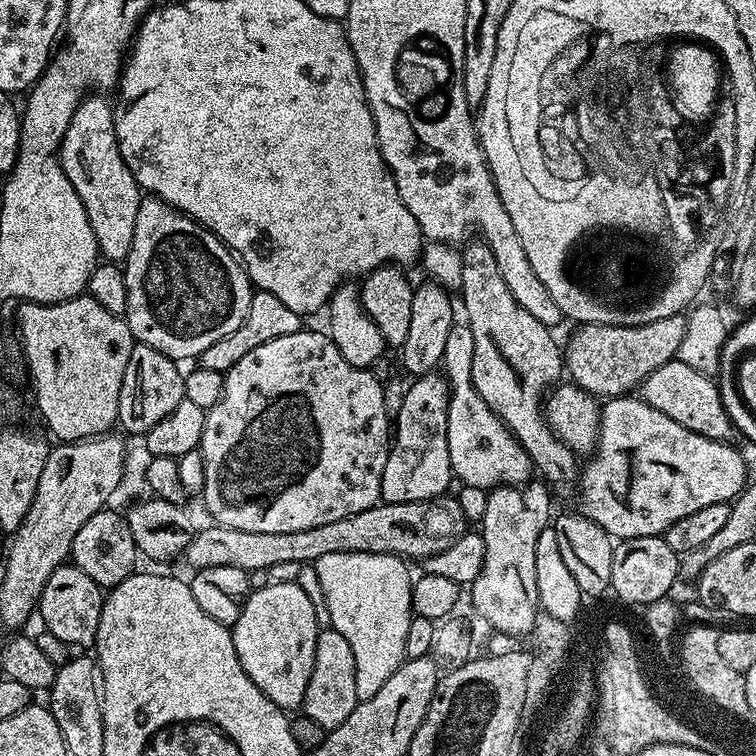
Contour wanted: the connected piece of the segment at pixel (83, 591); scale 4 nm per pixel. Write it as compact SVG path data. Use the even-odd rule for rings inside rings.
M65 562L60 565L58 570L54 570L54 574L50 574L50 578L46 578L46 586L40 595L40 603L38 605L38 616L44 619L43 627L50 634L54 634L54 638L62 638L62 642L66 642L69 646L78 647L84 650L87 646L95 645L96 634L98 632L98 618L102 614L102 606L104 605L105 593L100 585L94 582L94 578L90 578L90 574L86 574L82 569L76 567L71 562Z

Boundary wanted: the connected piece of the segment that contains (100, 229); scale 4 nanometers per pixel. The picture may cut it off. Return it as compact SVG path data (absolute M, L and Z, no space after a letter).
M89 94L80 101L74 110L74 118L70 118L70 126L66 126L66 134L60 140L58 159L66 178L70 178L70 186L78 190L78 198L82 198L82 206L86 206L86 218L90 218L90 230L94 230L99 255L108 262L123 262L134 246L134 222L138 222L142 189L118 150L116 114L104 96L107 95Z

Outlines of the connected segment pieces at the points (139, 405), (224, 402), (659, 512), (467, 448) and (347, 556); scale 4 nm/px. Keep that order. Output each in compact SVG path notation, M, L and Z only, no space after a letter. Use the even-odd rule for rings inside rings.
M133 343L130 362L126 362L126 374L122 374L121 394L118 397L118 424L120 428L125 428L125 433L148 432L150 426L166 418L166 414L170 414L178 402L185 400L185 373L182 370L180 372L180 368L181 365L166 354L142 343Z
M301 330L294 334L286 334L282 338L274 338L270 342L262 342L262 346L254 346L250 354L234 362L231 370L224 373L222 398L204 413L199 450L202 454L202 466L206 470L206 482L202 493L205 510L222 528L254 530L258 534L290 534L296 530L314 530L314 526L326 526L326 522L338 522L338 518L350 518L350 514L362 514L362 510L370 510L374 505L381 503L382 470L386 470L390 447L389 437L388 440L384 437L386 419L383 410L383 390L383 383L375 380L369 369L350 366L350 362L342 358L338 346L334 346L327 331Z
M635 395L609 399L600 410L600 437L596 439L596 451L589 459L593 460L583 465L579 477L578 494L580 490L584 501L578 505L578 511L598 522L598 526L617 541L663 536L674 522L703 510L705 506L732 502L743 491L750 480L748 464L734 445L723 440L711 440L686 430L686 426L678 426L674 418L666 418L662 410L654 410L654 406Z
M466 322L453 323L450 335L446 338L446 350L442 361L442 372L448 381L447 408L447 446L450 451L450 462L453 475L463 485L478 486L487 491L501 486L522 486L534 472L532 461L525 448L499 416L492 411L487 402L477 392L473 380L474 370L474 334L470 334L470 326Z
M339 552L338 554L322 554L314 562L318 582L322 582L322 594L326 598L326 620L346 642L350 642L350 650L354 653L354 690L357 701L369 700L386 686L386 678L394 674L404 663L406 657L406 633L410 631L412 611L413 573L408 573L409 565L401 557L391 556L385 552Z

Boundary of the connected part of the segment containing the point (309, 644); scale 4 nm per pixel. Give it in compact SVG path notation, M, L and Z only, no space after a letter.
M269 582L249 591L240 608L238 622L231 625L231 630L238 662L242 662L242 670L250 682L254 682L274 706L299 709L306 698L306 686L310 686L316 639L321 630L314 605L306 598L302 586L295 582Z

